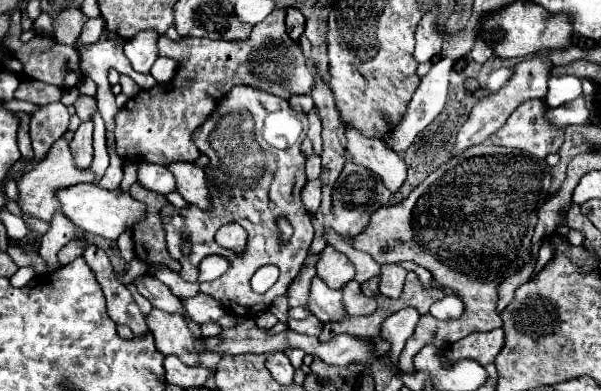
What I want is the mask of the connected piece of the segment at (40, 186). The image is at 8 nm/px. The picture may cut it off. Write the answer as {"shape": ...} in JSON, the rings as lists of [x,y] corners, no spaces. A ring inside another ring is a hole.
{"shape":[[[57,139],[51,149],[49,149],[49,155],[43,157],[43,161],[31,169],[29,173],[25,173],[19,181],[17,181],[17,191],[19,191],[19,209],[29,215],[29,217],[35,217],[35,219],[41,219],[41,221],[49,221],[53,217],[53,213],[57,211],[59,207],[59,201],[55,199],[55,191],[63,189],[63,187],[71,187],[75,183],[93,183],[93,171],[87,169],[87,171],[79,171],[73,161],[71,161],[71,151],[69,151],[69,143],[65,139]]]}

